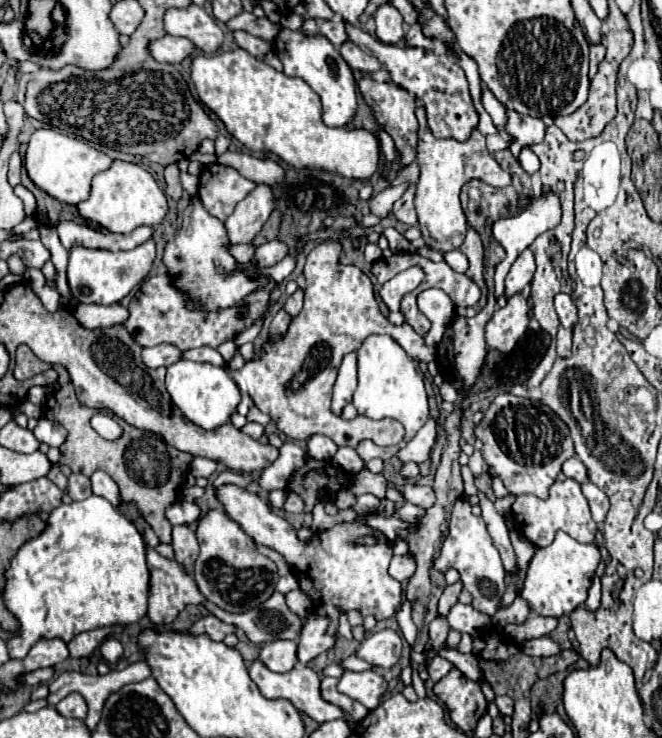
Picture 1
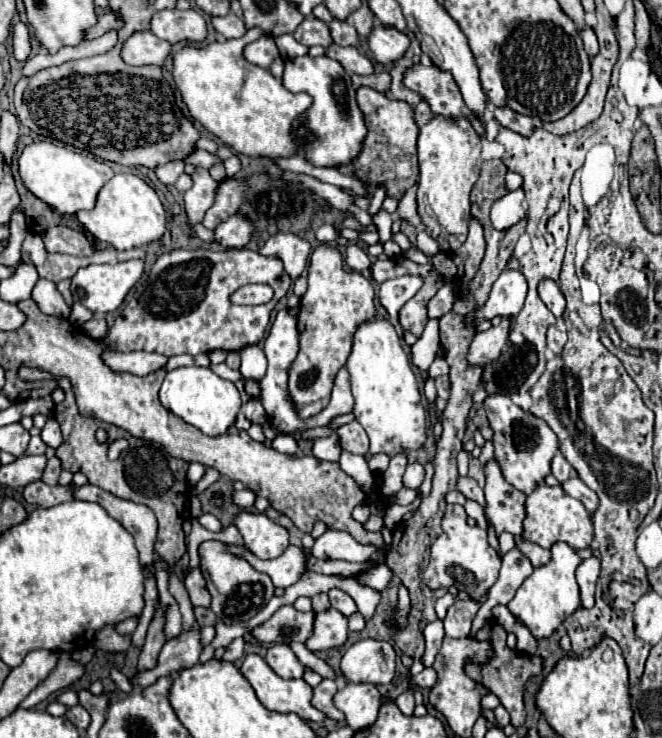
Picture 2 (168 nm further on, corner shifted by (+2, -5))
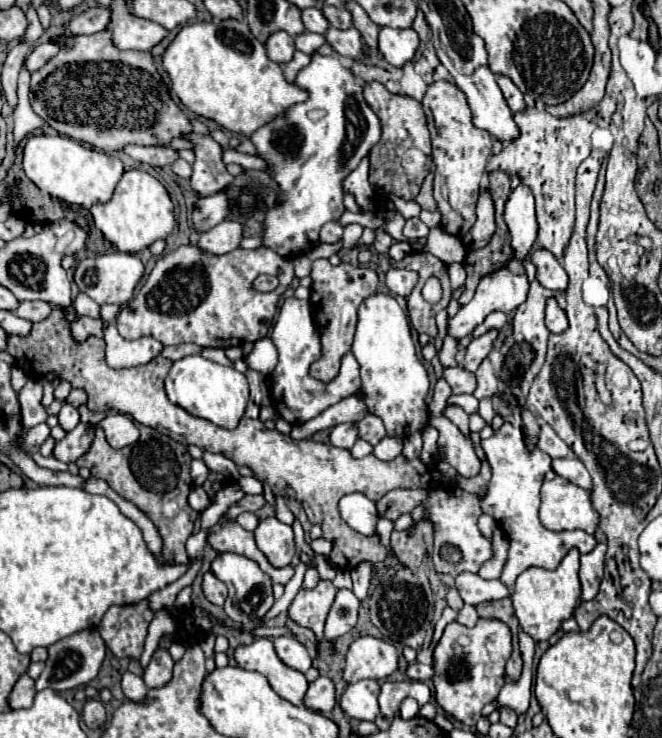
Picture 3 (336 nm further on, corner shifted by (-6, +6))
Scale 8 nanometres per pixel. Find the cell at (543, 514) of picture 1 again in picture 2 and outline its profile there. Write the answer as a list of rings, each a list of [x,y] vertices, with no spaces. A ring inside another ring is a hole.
[[[539,484],[527,496],[527,518],[525,518],[523,536],[525,540],[535,542],[543,548],[551,548],[555,542],[565,542],[571,548],[579,550],[579,548],[589,548],[593,540],[593,524],[585,506],[579,500],[567,496],[561,486],[551,488],[547,484]]]

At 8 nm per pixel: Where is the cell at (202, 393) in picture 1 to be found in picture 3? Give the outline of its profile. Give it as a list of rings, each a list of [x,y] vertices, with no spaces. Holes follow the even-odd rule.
[[[191,355],[191,357],[183,357],[175,361],[169,375],[165,377],[165,391],[171,403],[223,429],[237,427],[249,401],[249,385],[243,373],[235,371],[233,367],[225,367],[215,361],[209,361],[201,355]]]

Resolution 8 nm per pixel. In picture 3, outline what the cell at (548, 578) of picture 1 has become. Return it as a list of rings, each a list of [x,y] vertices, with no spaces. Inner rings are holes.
[[[569,549],[557,569],[539,569],[531,567],[531,575],[519,575],[513,587],[513,607],[519,619],[519,625],[525,633],[529,633],[535,641],[545,641],[561,627],[563,621],[573,617],[577,603],[581,601],[581,583],[579,583],[579,551]]]

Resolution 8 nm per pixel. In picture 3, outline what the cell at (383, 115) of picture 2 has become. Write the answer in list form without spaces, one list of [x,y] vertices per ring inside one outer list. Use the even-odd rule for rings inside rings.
[[[377,81],[365,83],[363,93],[365,93],[365,101],[381,119],[381,127],[383,127],[381,141],[369,153],[369,163],[371,163],[369,181],[373,187],[391,191],[407,201],[415,199],[425,175],[429,173],[427,163],[431,161],[431,139],[429,139],[423,107],[417,99],[395,95],[387,91],[383,83],[377,83]]]

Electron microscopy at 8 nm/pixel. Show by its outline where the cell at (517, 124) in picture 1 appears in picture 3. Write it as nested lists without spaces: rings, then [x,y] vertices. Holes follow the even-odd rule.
[[[497,77],[497,83],[499,83],[501,91],[503,91],[503,97],[505,97],[509,109],[511,109],[513,113],[525,111],[525,107],[527,107],[525,97],[523,97],[523,93],[513,85],[513,81],[511,81],[509,77]]]

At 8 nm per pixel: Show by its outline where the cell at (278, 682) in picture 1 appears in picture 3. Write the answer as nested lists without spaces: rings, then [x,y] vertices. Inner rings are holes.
[[[255,639],[251,645],[237,647],[235,661],[239,667],[259,671],[269,679],[273,691],[285,701],[301,707],[309,681],[297,669],[287,667],[275,653],[271,639]]]

